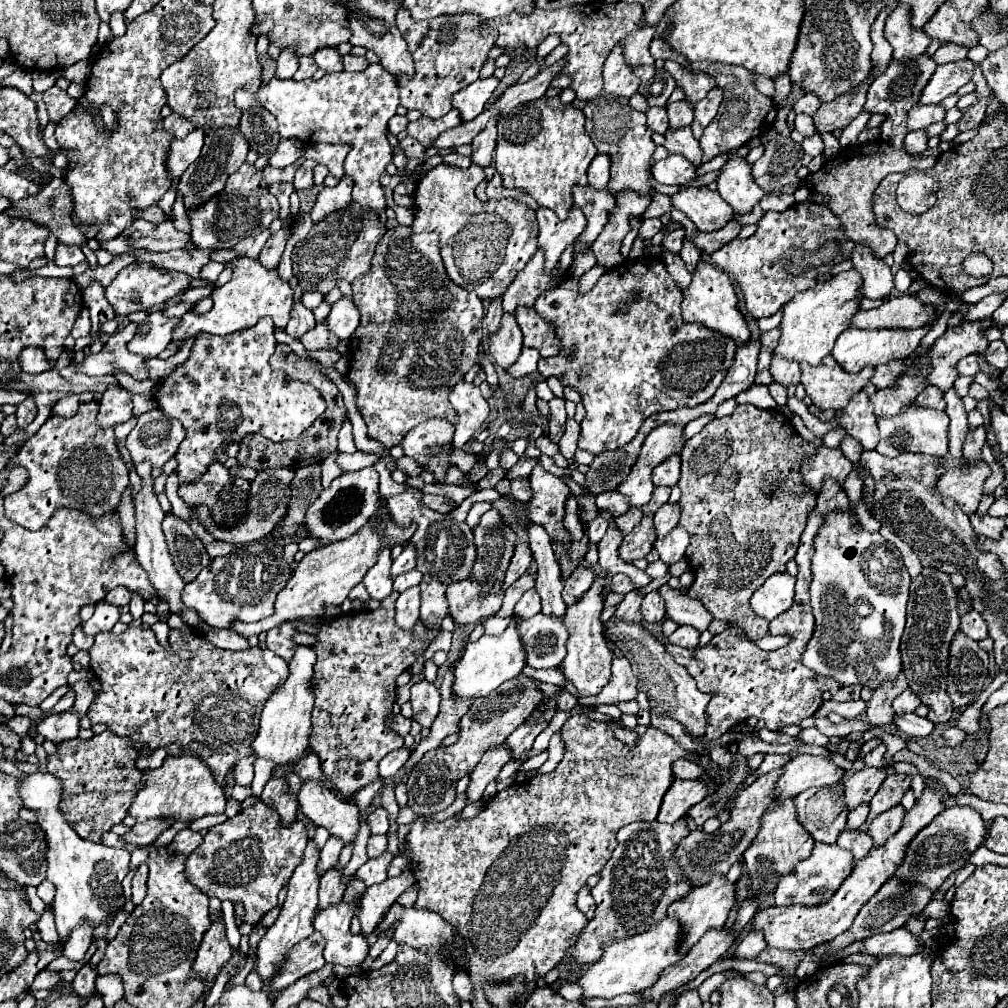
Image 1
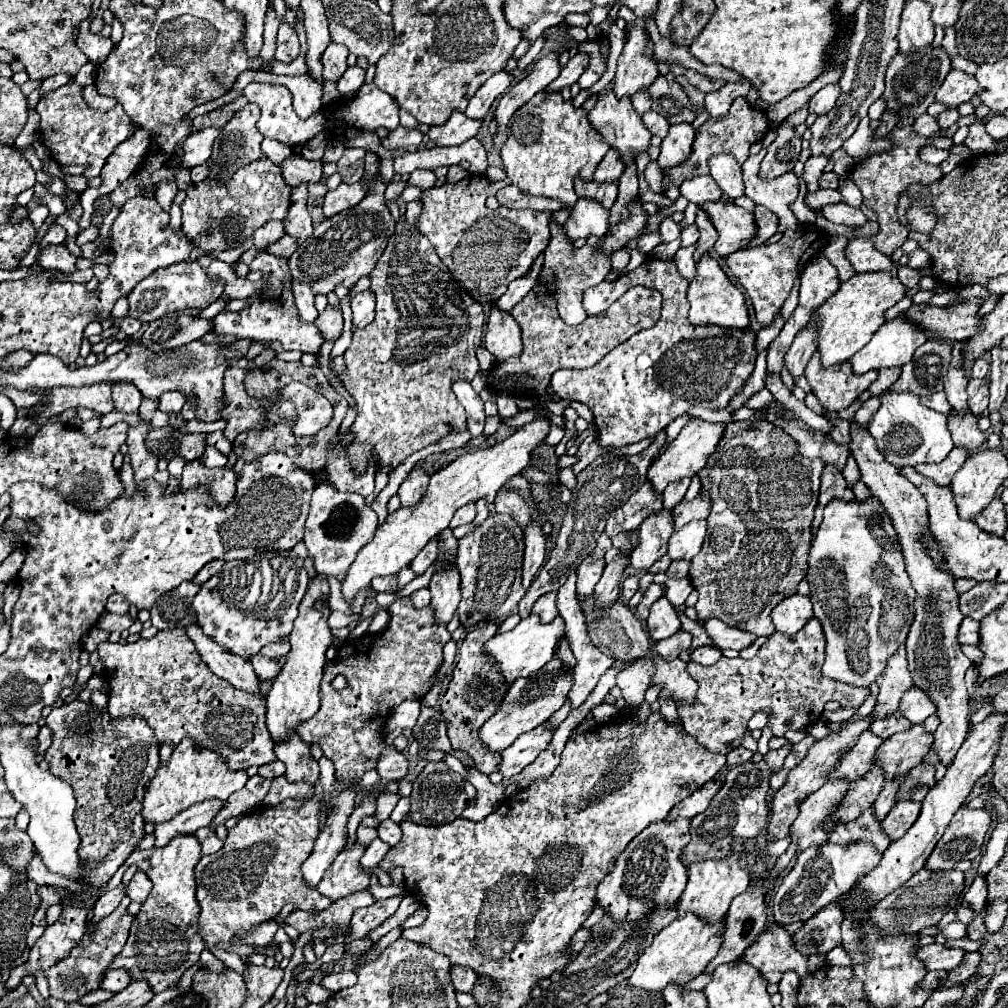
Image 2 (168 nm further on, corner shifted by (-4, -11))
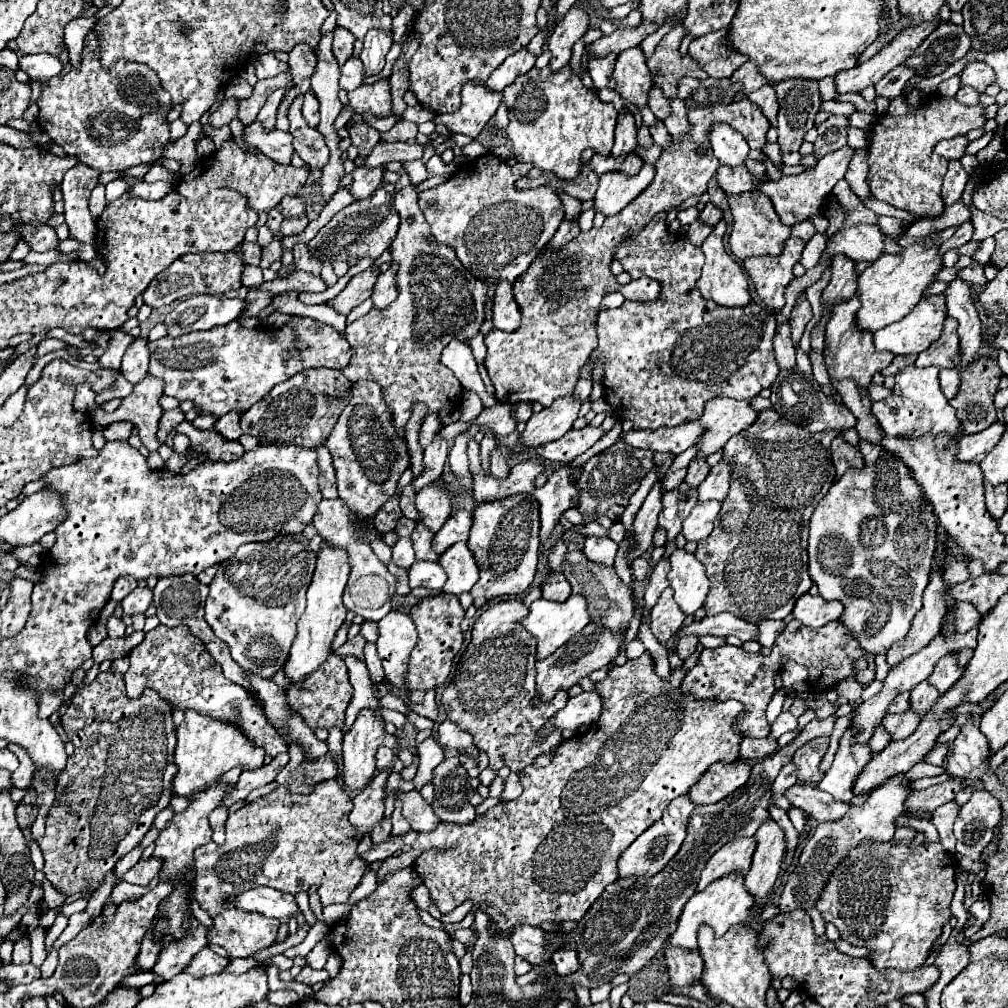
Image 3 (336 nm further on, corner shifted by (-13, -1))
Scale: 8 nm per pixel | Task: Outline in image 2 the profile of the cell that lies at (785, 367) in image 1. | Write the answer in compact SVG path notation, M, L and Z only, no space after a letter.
M802 329L802 331L796 335L796 339L794 339L790 351L788 351L786 357L784 357L784 365L788 367L788 371L790 371L790 375L792 375L794 379L798 379L800 375L804 375L804 367L806 367L806 363L810 361L812 353L814 353L814 337L810 337L810 333L806 333L806 331Z

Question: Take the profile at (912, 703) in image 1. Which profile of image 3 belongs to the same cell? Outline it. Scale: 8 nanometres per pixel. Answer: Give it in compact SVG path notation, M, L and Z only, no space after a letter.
M945 655L937 661L935 671L931 673L931 677L927 679L929 683L935 683L935 687L939 689L939 693L947 691L959 677L963 675L963 669L957 663L957 655Z

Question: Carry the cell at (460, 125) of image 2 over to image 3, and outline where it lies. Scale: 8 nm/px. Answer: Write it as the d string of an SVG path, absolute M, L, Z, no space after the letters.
M467 83L461 91L461 109L455 113L435 115L435 123L443 123L451 133L463 133L469 137L477 137L487 121L495 115L501 103L499 91L485 89L483 83Z

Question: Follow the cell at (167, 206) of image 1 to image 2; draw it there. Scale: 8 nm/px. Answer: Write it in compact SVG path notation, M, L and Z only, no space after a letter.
M158 183L156 201L160 203L160 207L162 207L164 211L170 211L170 207L172 207L172 203L174 203L176 193L178 193L176 183Z

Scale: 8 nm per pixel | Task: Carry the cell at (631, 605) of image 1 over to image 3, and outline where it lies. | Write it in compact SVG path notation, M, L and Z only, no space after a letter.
M665 557L653 567L653 571L651 571L651 575L649 575L649 585L647 585L645 597L643 597L647 609L651 609L651 607L655 605L655 601L659 599L661 591L663 591L665 587L669 587L669 583L667 583L667 573L669 573L669 569L671 569L671 565L669 565L669 559L665 559Z

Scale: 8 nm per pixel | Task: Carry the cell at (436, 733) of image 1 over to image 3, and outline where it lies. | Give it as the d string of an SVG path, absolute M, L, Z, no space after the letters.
M519 597L499 601L485 609L473 623L471 643L461 655L453 681L441 695L447 717L463 731L471 733L475 747L487 753L489 769L493 771L499 771L501 767L519 771L531 765L539 755L555 753L563 741L561 731L549 733L543 741L537 739L543 725L565 707L569 695L561 689L551 701L539 703L537 707L531 705L531 699L537 695L537 641L521 625L527 615L529 607L525 607Z

